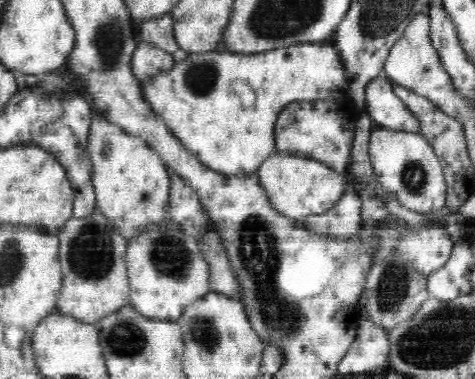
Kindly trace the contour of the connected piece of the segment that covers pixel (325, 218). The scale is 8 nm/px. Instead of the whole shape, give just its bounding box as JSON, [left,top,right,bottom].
[303,181,362,238]

